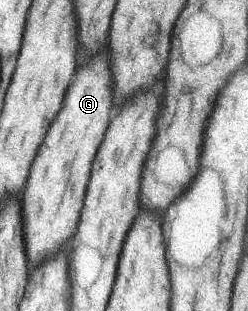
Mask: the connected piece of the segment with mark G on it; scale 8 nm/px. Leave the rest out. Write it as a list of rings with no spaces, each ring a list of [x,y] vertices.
[[[101,48],[86,64],[76,65],[75,73],[76,79],[65,91],[61,108],[49,123],[20,193],[23,252],[28,271],[70,244],[77,230],[92,160],[114,112],[106,49]]]

